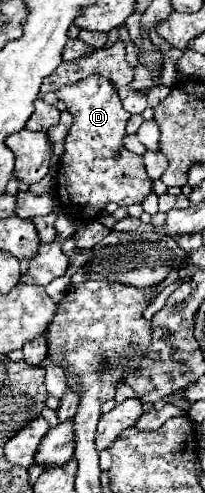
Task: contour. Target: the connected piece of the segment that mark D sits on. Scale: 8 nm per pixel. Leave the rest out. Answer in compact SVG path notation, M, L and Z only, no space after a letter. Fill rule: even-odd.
M94 74L78 84L60 88L56 96L74 116L58 170L58 200L62 210L76 222L86 222L104 212L108 202L118 206L142 204L152 192L152 180L144 170L142 156L124 148L122 140L130 114L122 108L116 88L108 84L106 78Z

